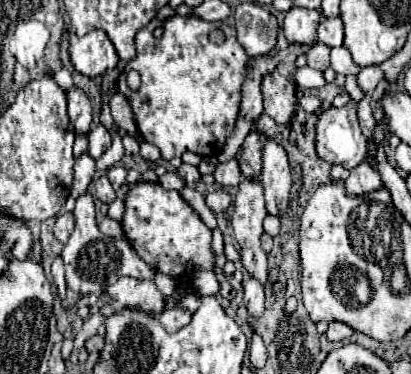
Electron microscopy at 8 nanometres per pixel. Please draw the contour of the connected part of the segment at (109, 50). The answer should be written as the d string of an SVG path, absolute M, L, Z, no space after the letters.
M93 30L79 38L77 34L69 36L69 58L73 68L89 78L101 76L107 70L113 70L119 62L117 50L109 36L103 30Z

